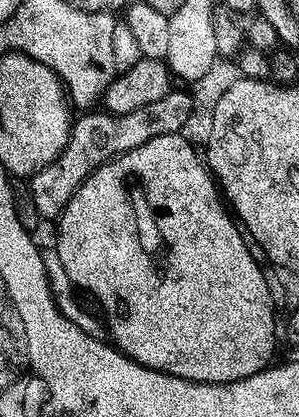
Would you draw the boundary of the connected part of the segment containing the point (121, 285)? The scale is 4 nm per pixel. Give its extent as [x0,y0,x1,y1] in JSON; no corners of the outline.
[56,135,276,384]

